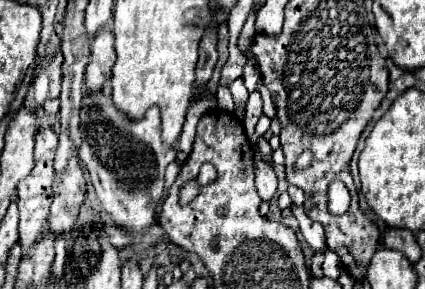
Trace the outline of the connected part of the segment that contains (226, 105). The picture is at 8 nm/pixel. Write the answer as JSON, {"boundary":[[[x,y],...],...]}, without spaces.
{"boundary":[[[218,88],[216,90],[216,102],[218,102],[218,108],[222,108],[226,112],[234,110],[234,100],[232,100],[232,94],[230,94],[228,88]]]}

